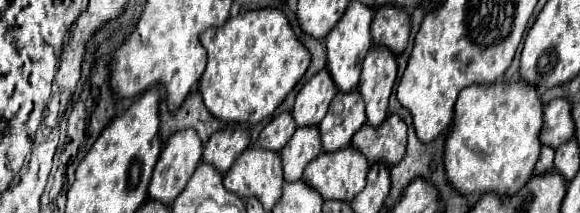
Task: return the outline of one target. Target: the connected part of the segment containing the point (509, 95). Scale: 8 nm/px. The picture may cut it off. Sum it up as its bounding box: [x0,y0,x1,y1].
[445,81,543,197]

